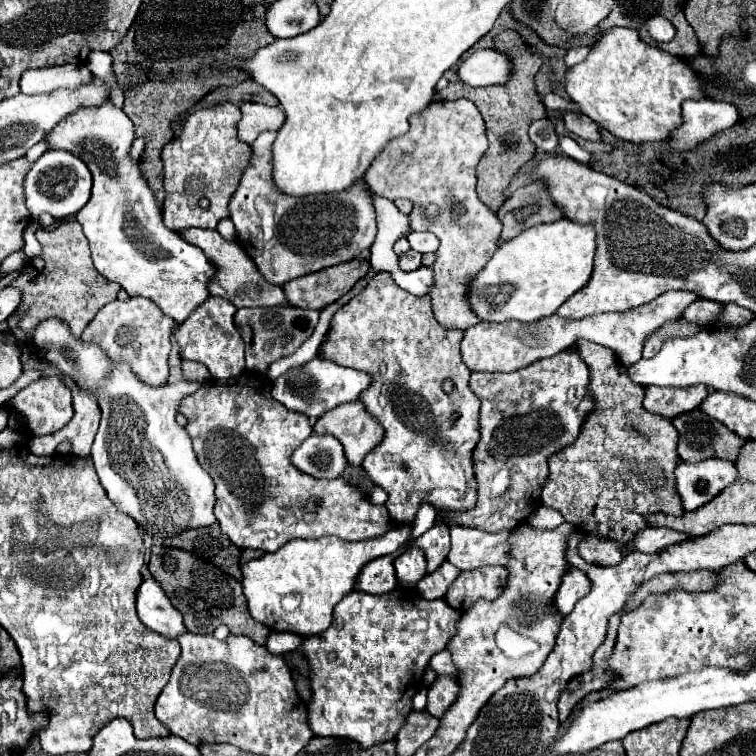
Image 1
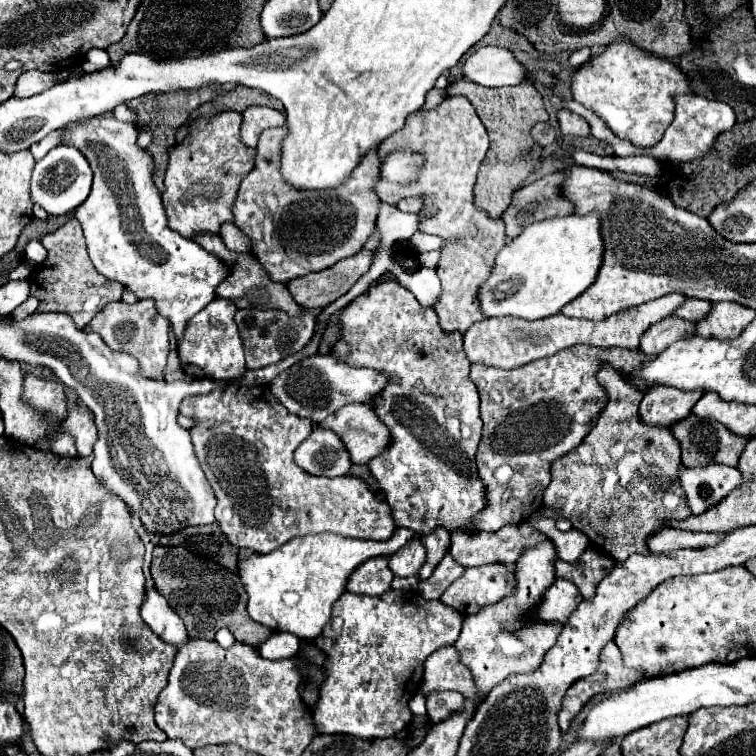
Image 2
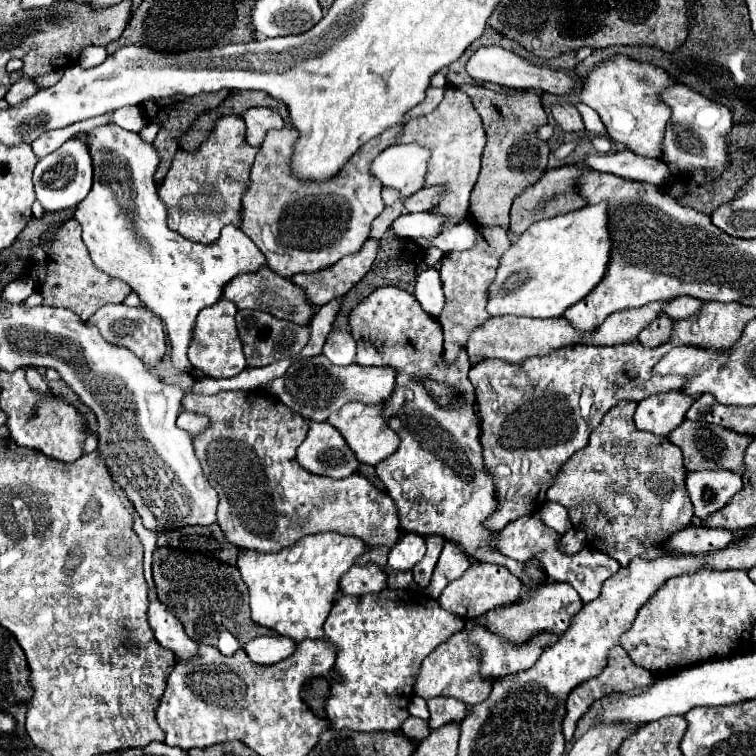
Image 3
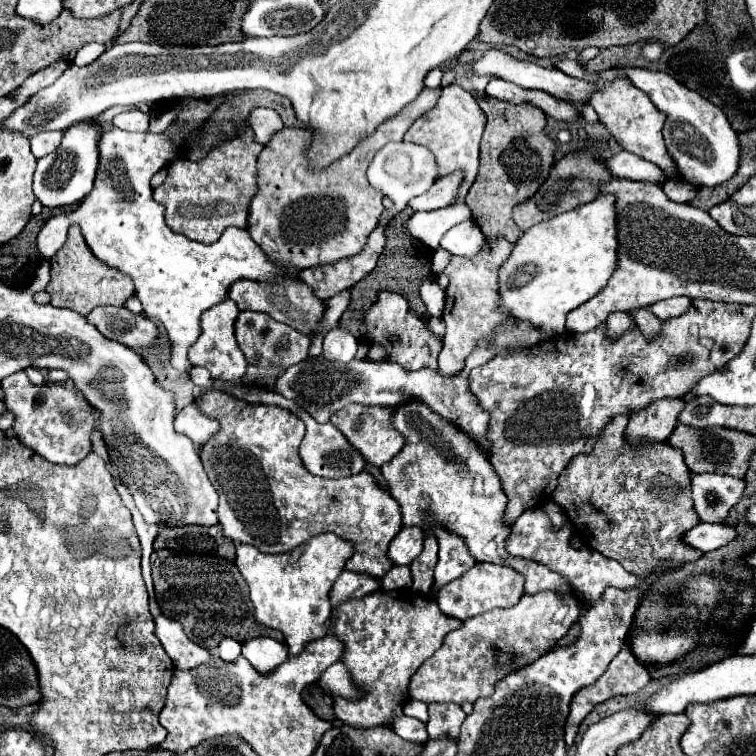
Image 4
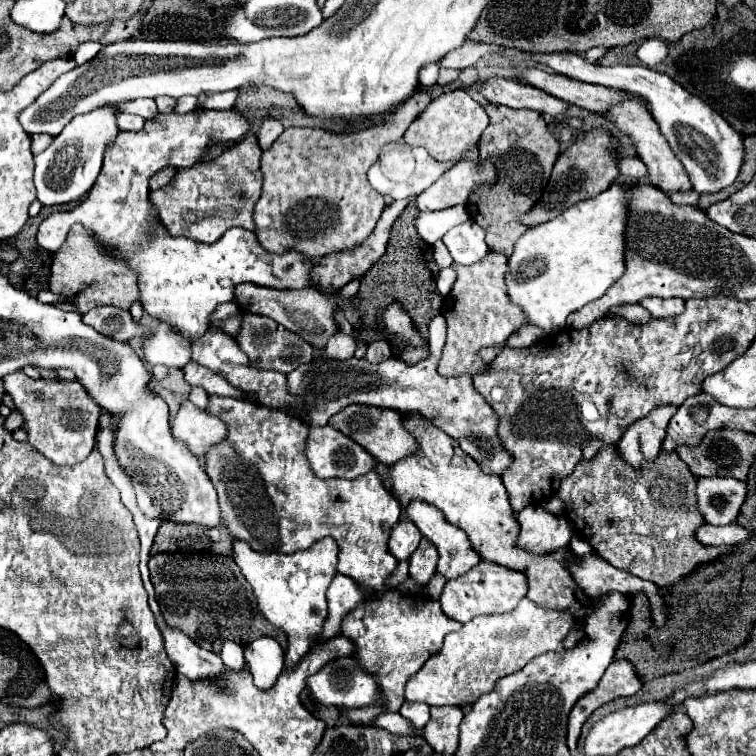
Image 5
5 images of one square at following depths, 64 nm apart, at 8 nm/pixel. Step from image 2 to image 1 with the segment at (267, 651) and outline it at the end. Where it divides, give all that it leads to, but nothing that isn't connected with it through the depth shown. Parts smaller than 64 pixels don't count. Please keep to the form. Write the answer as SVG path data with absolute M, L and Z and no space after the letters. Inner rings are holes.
M272 632L268 642L266 642L266 648L272 650L274 654L286 654L286 652L292 652L300 646L302 638L292 634L292 632Z

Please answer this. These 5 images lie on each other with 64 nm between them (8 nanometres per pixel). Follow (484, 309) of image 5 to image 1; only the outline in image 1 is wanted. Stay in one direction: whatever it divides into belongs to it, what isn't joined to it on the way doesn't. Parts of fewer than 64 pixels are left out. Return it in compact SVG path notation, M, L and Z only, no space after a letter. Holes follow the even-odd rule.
M454 100L454 102L432 102L424 112L414 114L410 118L410 130L398 140L392 140L382 154L376 158L372 168L366 172L366 184L374 194L380 194L388 200L408 198L414 204L414 210L410 212L410 228L412 230L426 230L440 238L440 246L436 250L436 260L430 266L434 272L434 284L430 288L432 298L432 310L440 326L444 328L470 328L478 324L480 320L470 310L466 300L466 286L468 280L486 266L486 262L492 258L500 244L500 230L502 224L496 218L492 210L488 210L486 204L476 196L476 174L474 168L482 154L488 148L486 140L486 128L484 120L478 112L478 108L470 100Z

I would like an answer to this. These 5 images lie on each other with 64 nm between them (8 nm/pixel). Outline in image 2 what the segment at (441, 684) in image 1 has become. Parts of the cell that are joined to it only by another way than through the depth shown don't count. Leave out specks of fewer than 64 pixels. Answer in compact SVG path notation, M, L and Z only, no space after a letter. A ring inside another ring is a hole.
M432 692L426 698L426 708L428 708L428 718L432 722L442 722L446 716L456 712L464 704L464 696L460 692Z

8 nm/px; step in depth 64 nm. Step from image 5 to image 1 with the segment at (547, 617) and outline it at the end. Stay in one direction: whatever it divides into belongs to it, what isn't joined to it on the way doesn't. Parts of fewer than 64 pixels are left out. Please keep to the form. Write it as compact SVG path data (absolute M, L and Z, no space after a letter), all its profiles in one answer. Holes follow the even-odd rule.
M570 568L564 576L562 576L562 584L558 588L558 594L554 598L556 602L556 608L560 614L570 614L574 604L590 592L590 578L580 570L580 568ZM442 650L442 652L434 654L432 660L430 660L430 668L436 674L448 674L448 676L456 676L458 674L458 670L452 664L452 658L450 658L450 652L448 650Z

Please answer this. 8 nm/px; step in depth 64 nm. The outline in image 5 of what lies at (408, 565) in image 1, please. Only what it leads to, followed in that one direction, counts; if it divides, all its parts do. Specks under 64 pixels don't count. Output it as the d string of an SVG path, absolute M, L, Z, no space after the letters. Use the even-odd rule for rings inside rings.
M400 520L392 528L388 550L398 562L406 562L412 556L412 552L416 552L420 540L422 540L422 536L420 536L420 530L416 528L416 524L412 524L410 520Z

